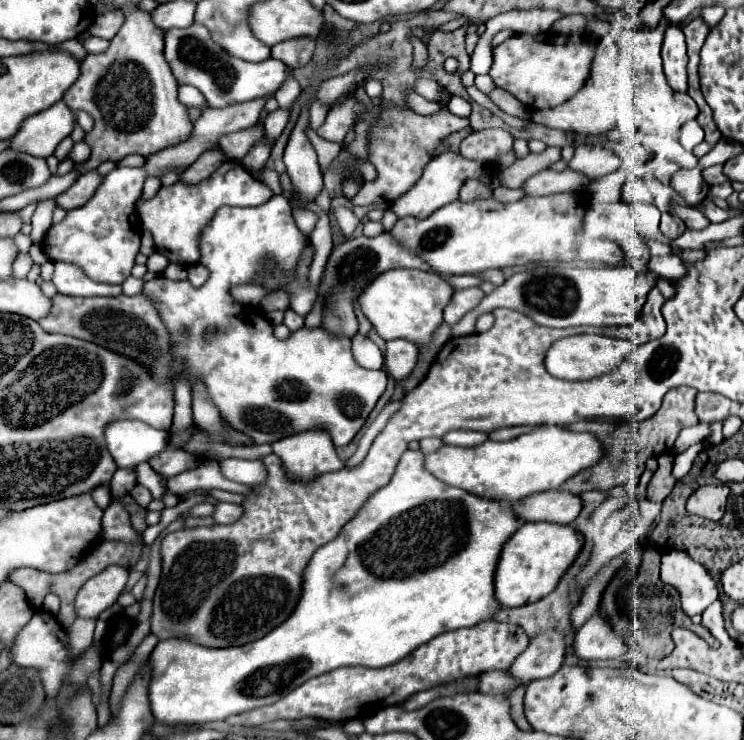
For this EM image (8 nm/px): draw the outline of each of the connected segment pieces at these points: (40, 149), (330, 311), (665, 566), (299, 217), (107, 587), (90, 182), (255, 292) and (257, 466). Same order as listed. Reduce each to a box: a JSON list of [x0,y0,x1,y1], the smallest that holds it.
[[10,102,74,156],[318,232,428,338],[660,550,718,616],[292,210,318,234],[76,564,128,618],[56,170,104,210],[231,284,268,306],[218,458,266,486]]

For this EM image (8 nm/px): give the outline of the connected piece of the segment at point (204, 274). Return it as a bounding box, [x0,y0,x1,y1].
[188,264,208,288]

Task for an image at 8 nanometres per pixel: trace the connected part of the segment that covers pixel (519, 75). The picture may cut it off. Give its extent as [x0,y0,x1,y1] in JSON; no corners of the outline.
[490,34,598,110]

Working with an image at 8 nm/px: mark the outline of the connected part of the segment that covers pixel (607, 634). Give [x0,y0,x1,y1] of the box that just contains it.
[574,614,626,660]

